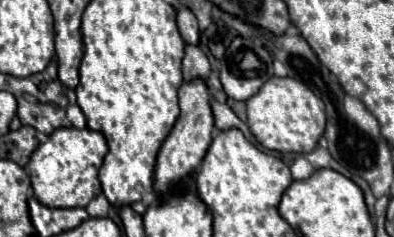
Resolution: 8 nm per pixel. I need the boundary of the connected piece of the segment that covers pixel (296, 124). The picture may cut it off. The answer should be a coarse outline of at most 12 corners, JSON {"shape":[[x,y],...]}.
{"shape":[[270,77],[246,101],[256,141],[310,153],[324,103],[302,81]]}

